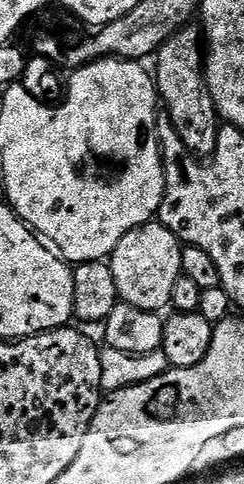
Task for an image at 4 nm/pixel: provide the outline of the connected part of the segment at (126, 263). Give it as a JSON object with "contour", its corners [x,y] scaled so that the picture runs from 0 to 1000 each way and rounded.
{"contour":[[[643,459],[578,463],[557,475],[508,483],[492,500],[443,531],[443,543],[459,558],[459,574],[475,574],[475,599],[484,601],[496,626],[574,632],[574,640],[660,647],[664,634],[684,634],[705,616],[705,591],[721,591],[721,574],[746,568],[746,517],[750,502],[689,475]]]}

